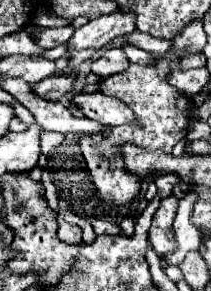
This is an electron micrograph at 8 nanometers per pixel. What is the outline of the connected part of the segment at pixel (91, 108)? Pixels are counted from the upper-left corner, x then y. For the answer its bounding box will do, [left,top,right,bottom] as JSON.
[71,92,133,126]

